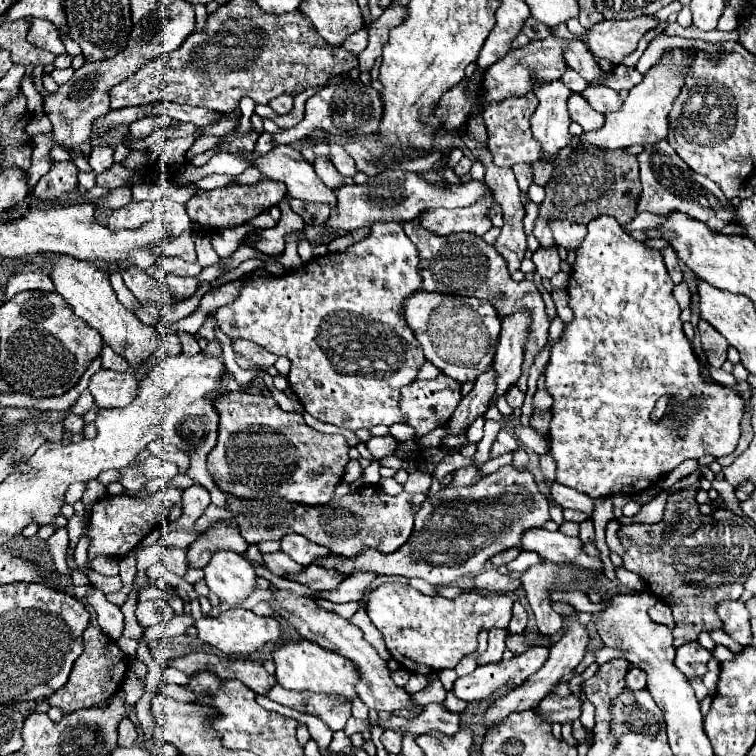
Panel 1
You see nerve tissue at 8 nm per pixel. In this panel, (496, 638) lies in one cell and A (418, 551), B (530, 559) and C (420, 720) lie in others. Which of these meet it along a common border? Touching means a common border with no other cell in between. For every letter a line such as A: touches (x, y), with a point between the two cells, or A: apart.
A: apart
B: apart
C: apart

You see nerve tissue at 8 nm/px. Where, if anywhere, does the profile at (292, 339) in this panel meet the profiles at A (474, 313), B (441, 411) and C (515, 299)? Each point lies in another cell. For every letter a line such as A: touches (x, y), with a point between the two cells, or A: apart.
A: touches (409, 326)
B: touches (398, 399)
C: touches (418, 253)

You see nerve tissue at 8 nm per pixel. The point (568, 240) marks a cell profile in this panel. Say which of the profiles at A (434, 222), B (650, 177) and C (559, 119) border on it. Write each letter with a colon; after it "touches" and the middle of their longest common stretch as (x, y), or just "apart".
A: apart
B: apart
C: apart

